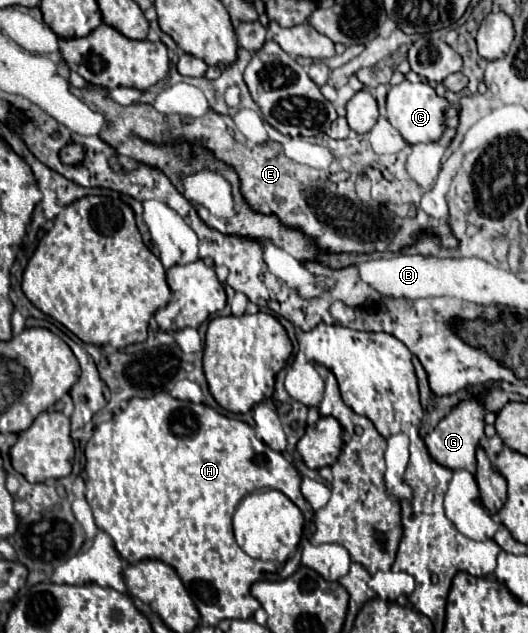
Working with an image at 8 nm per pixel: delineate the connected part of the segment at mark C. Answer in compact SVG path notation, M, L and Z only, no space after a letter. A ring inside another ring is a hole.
M405 80L399 86L391 86L389 94L387 94L387 120L391 122L391 126L395 130L399 130L399 134L409 144L437 142L445 132L445 120L447 120L445 112L447 112L447 108L449 108L447 98L437 96L435 90L425 82L411 84L409 80Z

